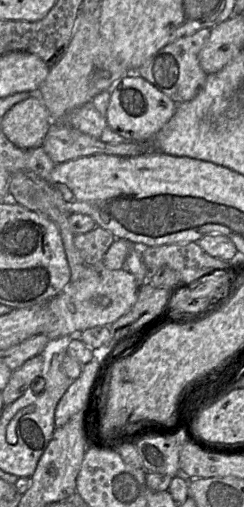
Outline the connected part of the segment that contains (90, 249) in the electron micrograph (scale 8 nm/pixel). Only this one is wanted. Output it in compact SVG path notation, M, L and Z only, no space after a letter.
M96 226L93 230L74 236L74 244L87 264L101 261L114 242L115 236L108 230Z

